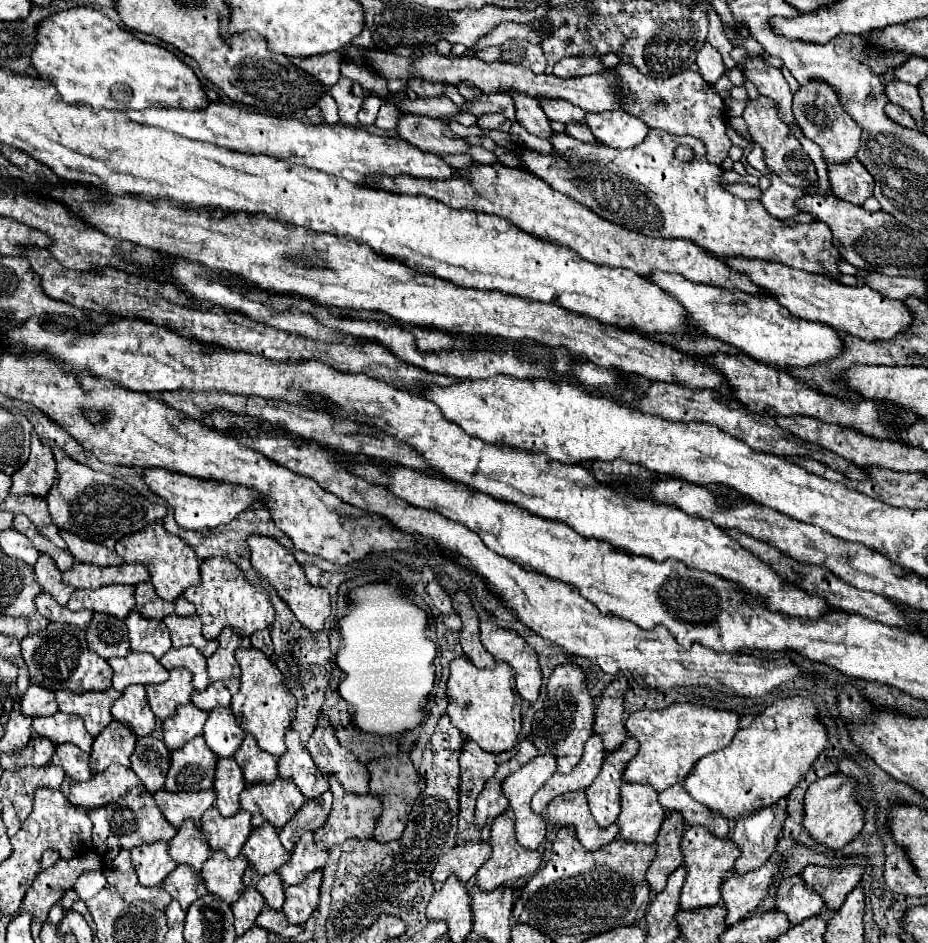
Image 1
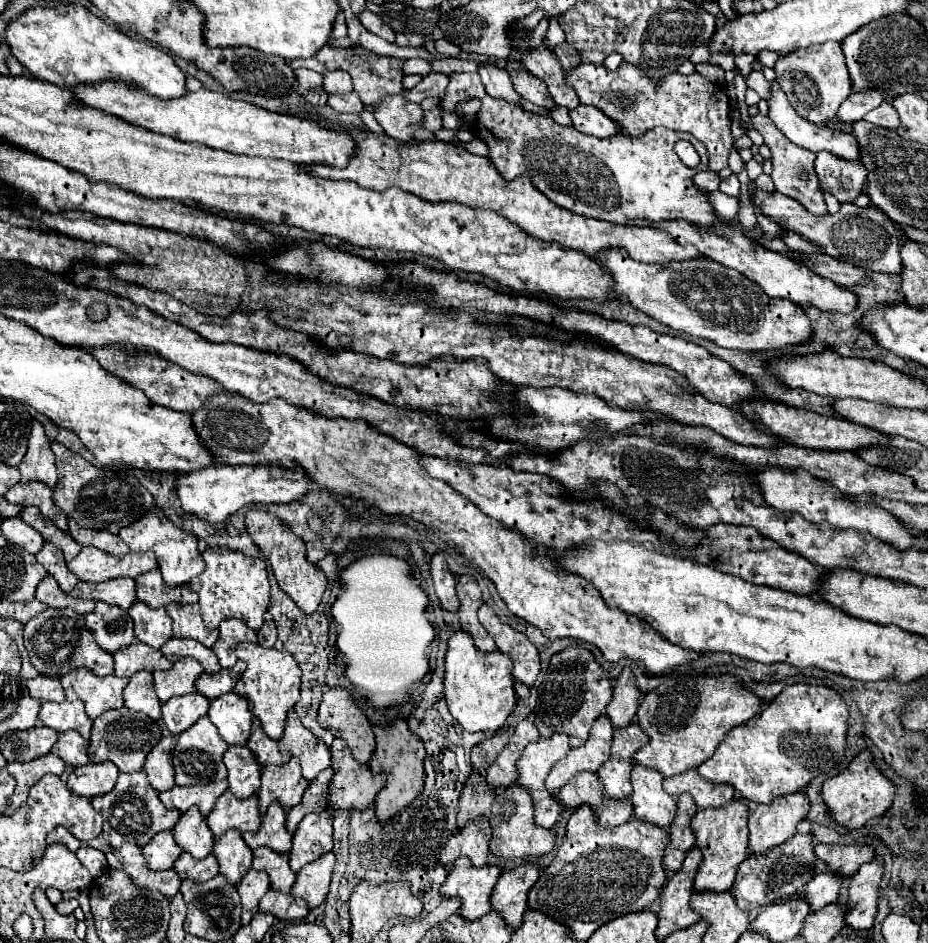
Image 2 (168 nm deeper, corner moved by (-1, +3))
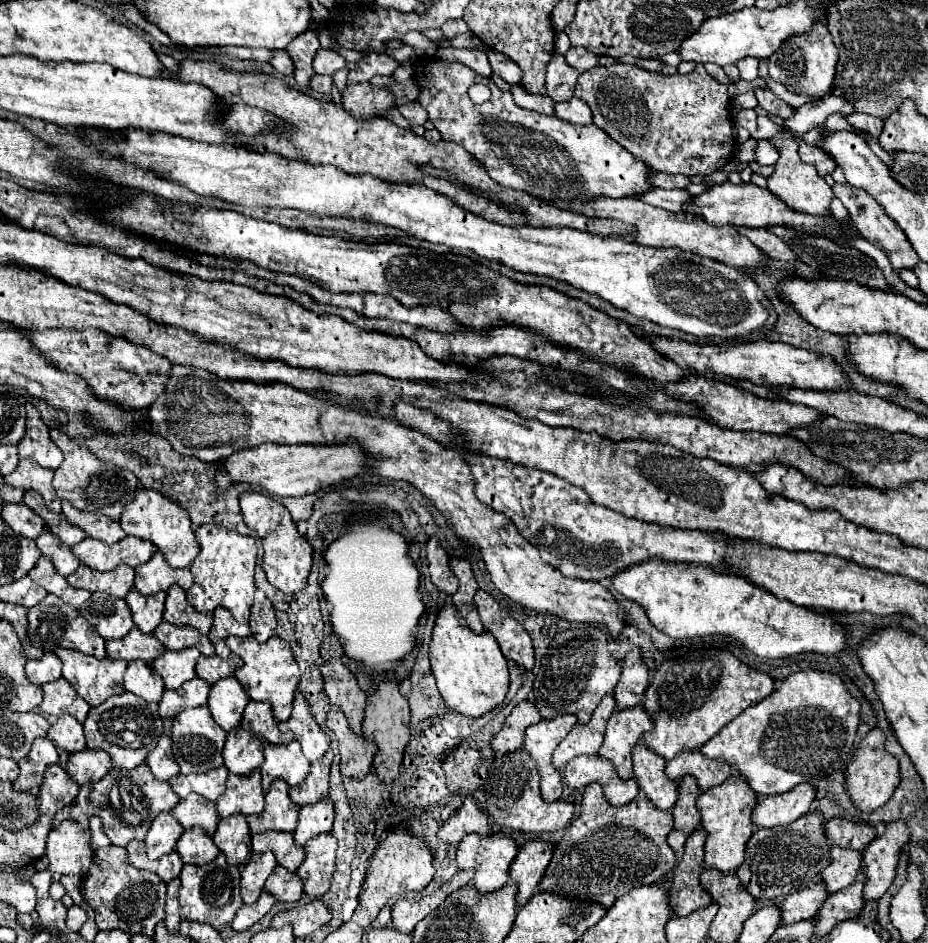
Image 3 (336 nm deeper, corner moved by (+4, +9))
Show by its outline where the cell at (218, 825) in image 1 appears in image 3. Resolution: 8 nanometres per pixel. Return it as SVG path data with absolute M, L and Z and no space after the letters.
M253 771L253 775L229 775L227 787L223 795L217 799L217 811L219 817L229 817L233 813L245 813L245 815L257 815L263 811L265 793L261 787L261 775L259 771Z

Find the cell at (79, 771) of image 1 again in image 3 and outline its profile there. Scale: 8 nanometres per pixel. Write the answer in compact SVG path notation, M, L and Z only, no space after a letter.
M63 715L53 721L47 737L53 741L53 745L67 753L77 753L85 749L85 735L81 723L73 719L71 715Z

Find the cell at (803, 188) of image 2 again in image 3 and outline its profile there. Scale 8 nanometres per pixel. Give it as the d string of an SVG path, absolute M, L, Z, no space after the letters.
M779 133L777 137L773 137L773 141L779 147L779 155L781 157L775 163L775 173L767 179L769 191L773 195L781 197L781 201L785 201L793 211L809 213L809 215L821 215L821 217L831 217L829 205L831 205L831 199L833 199L833 191L825 183L825 179L817 175L817 169L813 165L807 165L807 163L803 163L799 159L799 155L797 155L797 141L793 141L785 133Z

